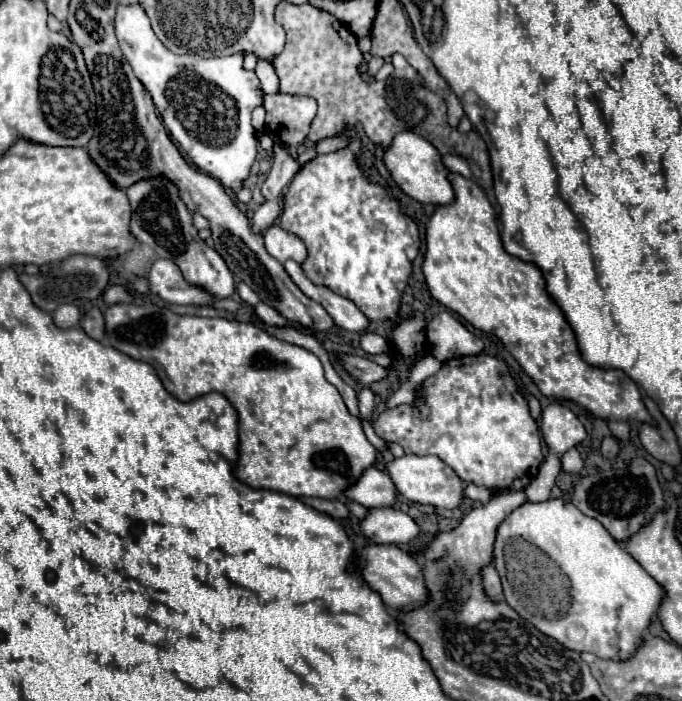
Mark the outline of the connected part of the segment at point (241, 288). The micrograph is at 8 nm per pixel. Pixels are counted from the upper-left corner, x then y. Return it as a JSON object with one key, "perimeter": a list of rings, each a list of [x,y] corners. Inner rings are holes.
{"perimeter":[[[238,282],[236,290],[238,290],[238,294],[240,294],[240,298],[242,298],[244,304],[248,304],[248,306],[256,306],[258,304],[258,294],[252,292],[244,282]]]}

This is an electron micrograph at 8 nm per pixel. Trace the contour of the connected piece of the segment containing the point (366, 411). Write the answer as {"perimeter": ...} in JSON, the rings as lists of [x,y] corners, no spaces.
{"perimeter":[[[364,388],[362,392],[358,392],[358,404],[360,404],[360,416],[368,422],[372,422],[372,412],[374,412],[374,394],[372,390]]]}

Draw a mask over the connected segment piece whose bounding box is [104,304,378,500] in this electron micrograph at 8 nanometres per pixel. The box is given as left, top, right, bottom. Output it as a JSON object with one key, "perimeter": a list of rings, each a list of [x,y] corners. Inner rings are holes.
{"perimeter":[[[114,304],[106,310],[104,318],[108,344],[134,360],[148,360],[164,388],[180,402],[196,400],[208,394],[208,390],[224,390],[224,396],[240,416],[240,460],[236,464],[236,476],[250,488],[282,492],[296,498],[336,500],[376,462],[378,452],[368,442],[360,418],[348,412],[340,392],[324,378],[322,362],[312,352],[282,342],[254,324],[226,318],[176,316],[168,308],[154,304]]]}

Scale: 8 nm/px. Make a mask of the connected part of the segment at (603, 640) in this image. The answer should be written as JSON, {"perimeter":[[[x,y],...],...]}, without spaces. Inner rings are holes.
{"perimeter":[[[560,498],[538,504],[526,502],[516,508],[498,528],[494,560],[508,606],[516,608],[526,622],[558,644],[574,652],[592,652],[604,660],[626,662],[634,656],[642,644],[642,634],[648,630],[664,598],[662,586],[608,534],[608,530],[604,530],[604,526],[600,526],[600,522],[580,514],[572,502]]]}

